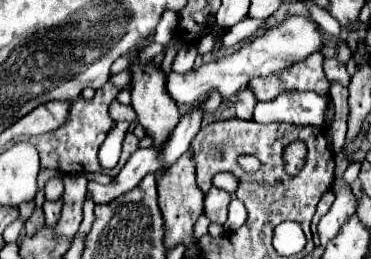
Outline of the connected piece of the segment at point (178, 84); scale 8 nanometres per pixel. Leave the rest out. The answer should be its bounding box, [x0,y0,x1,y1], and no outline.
[166,16,322,106]

